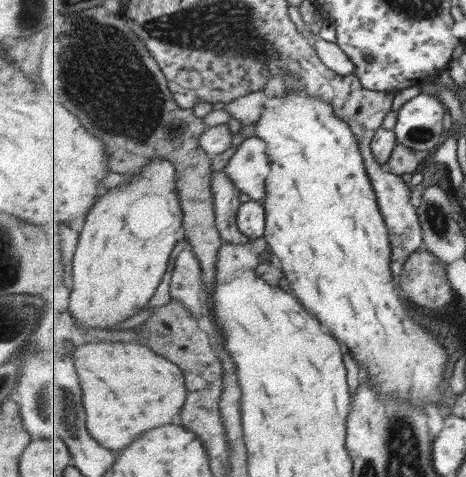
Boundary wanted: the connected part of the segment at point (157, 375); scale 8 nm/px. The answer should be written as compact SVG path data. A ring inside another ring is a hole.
M91 339L91 342L99 342L99 344L79 346L75 352L75 360L79 360L76 368L81 377L83 404L87 404L87 420L89 420L87 428L95 439L104 447L117 452L117 450L125 450L143 432L175 422L175 418L181 414L188 399L185 373L177 364L161 356L143 342L109 342L100 339ZM87 398L99 398L97 408L89 408L89 402L85 402Z

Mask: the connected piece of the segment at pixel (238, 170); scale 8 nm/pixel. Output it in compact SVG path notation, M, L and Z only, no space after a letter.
M249 137L237 148L223 171L251 199L265 201L267 178L271 174L269 145L261 137Z

